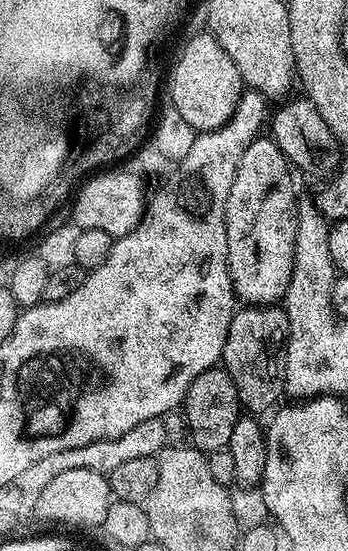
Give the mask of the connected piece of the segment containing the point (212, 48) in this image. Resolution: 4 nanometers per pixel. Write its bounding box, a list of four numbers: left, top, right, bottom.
[168,32,243,132]

